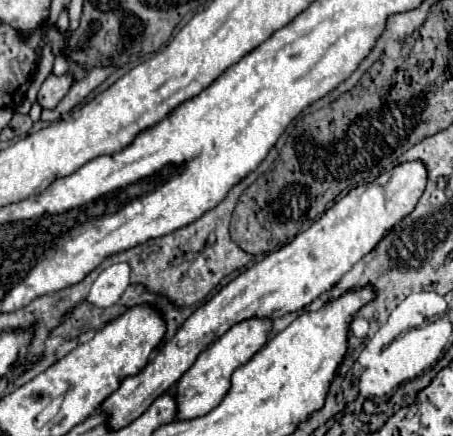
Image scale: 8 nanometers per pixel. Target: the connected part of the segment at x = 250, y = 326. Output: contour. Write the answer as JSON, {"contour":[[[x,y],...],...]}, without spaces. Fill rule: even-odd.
{"contour":[[[251,318],[245,322],[235,324],[227,330],[217,342],[207,346],[195,360],[195,364],[181,376],[175,386],[175,400],[177,400],[177,418],[179,420],[193,420],[211,412],[227,394],[231,386],[231,374],[249,362],[255,352],[267,342],[267,334],[271,332],[271,320]]]}

